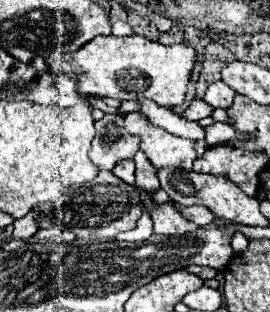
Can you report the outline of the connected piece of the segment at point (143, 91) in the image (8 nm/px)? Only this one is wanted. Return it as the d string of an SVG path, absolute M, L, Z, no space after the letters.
M96 36L92 42L82 46L80 50L72 54L54 52L46 58L48 66L56 74L68 74L74 76L72 70L82 68L84 74L78 78L78 90L84 94L94 96L110 96L118 100L136 100L136 98L148 98L154 100L160 106L172 108L184 102L186 86L190 82L190 74L196 66L196 50L186 44L178 46L164 46L158 42L152 42L142 36Z

